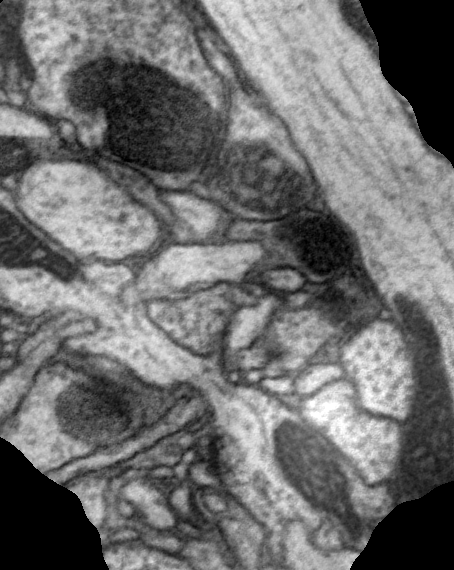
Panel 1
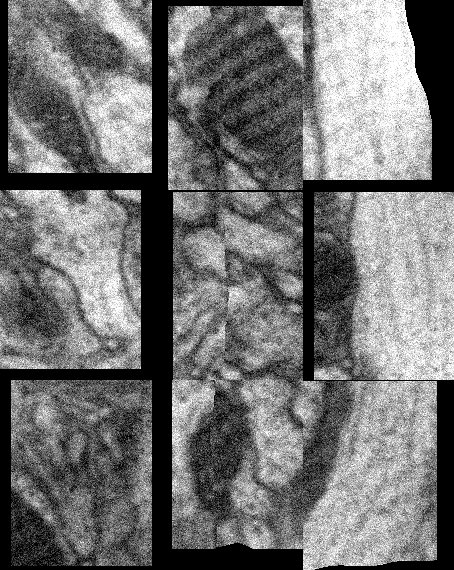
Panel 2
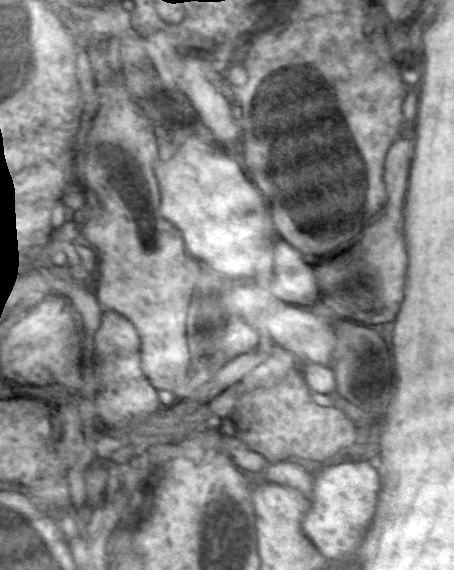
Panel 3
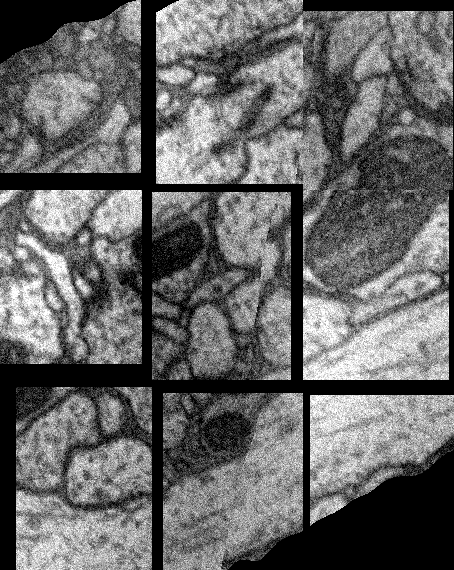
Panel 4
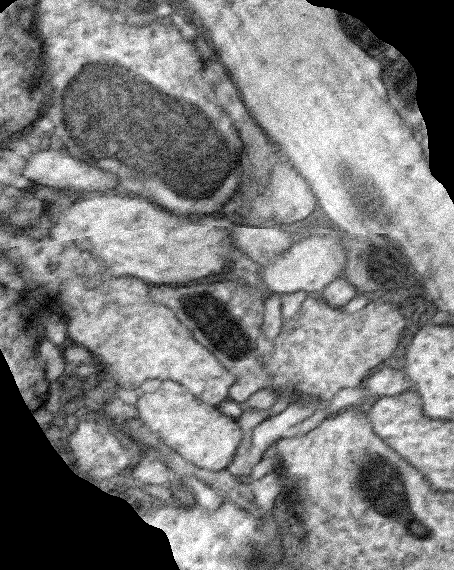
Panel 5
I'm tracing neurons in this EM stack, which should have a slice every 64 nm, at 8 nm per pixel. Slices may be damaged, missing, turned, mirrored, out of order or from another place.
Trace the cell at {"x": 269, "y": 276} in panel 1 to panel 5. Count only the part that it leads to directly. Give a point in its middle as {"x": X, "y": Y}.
{"x": 340, "y": 292}

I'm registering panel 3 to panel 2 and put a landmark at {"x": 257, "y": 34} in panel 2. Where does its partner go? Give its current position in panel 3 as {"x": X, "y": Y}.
{"x": 325, "y": 119}

